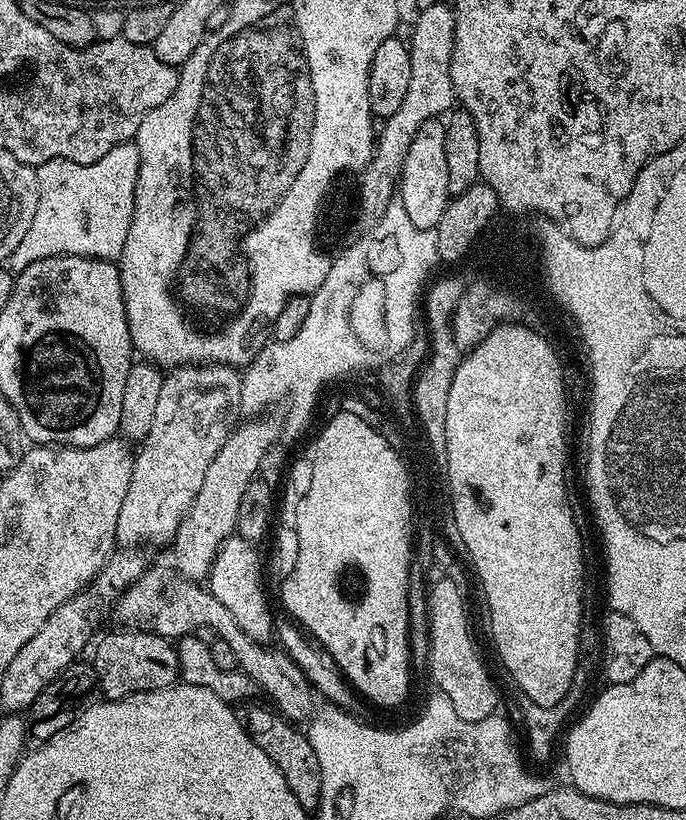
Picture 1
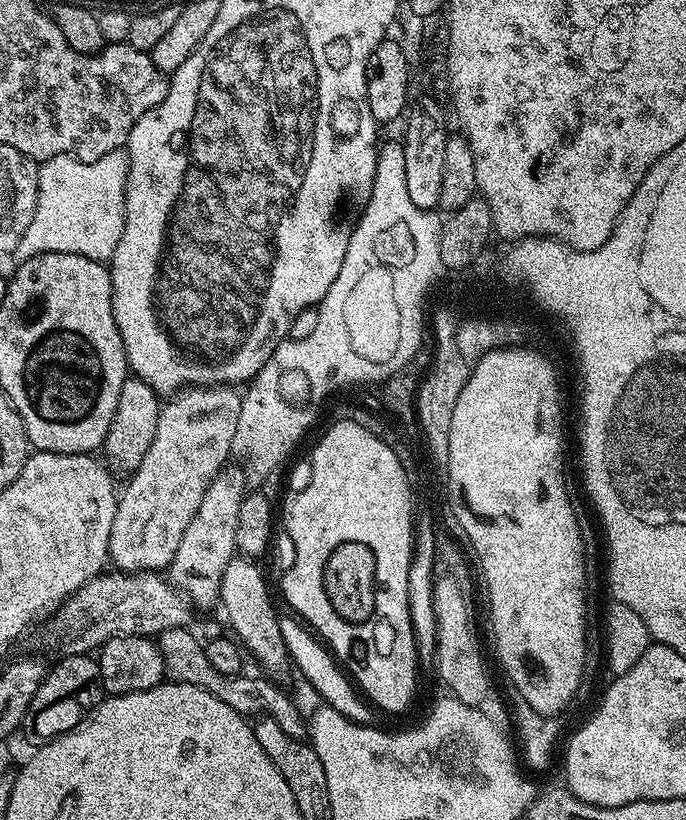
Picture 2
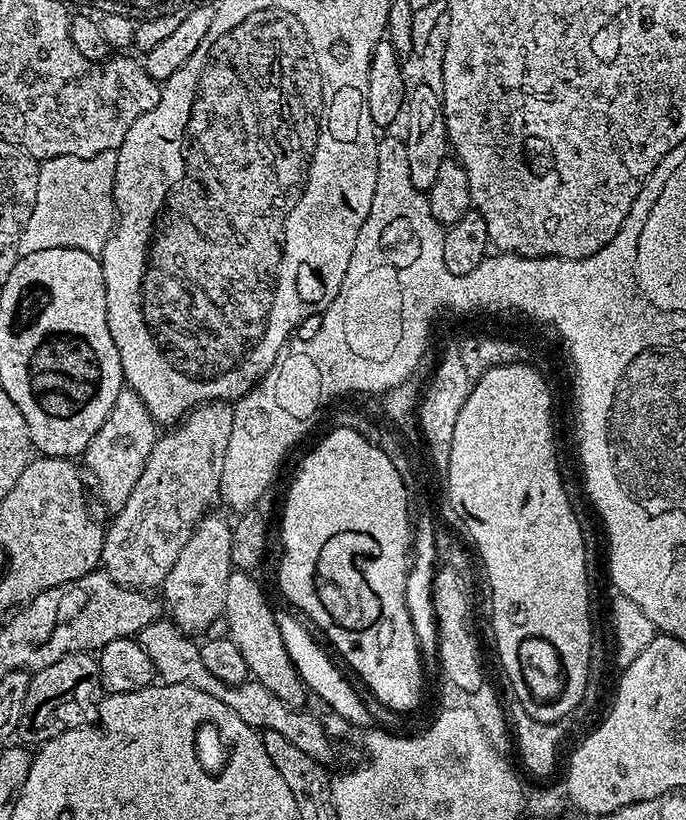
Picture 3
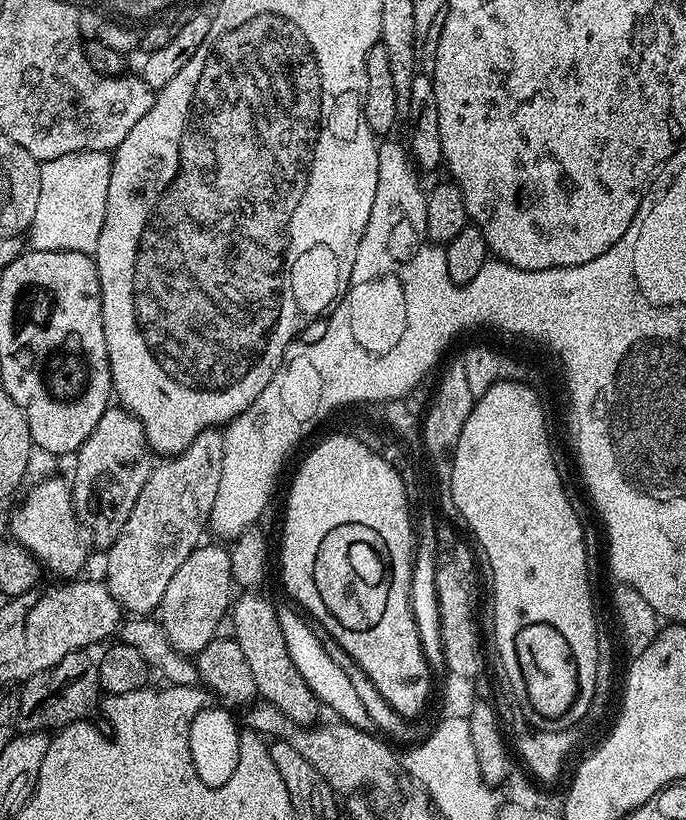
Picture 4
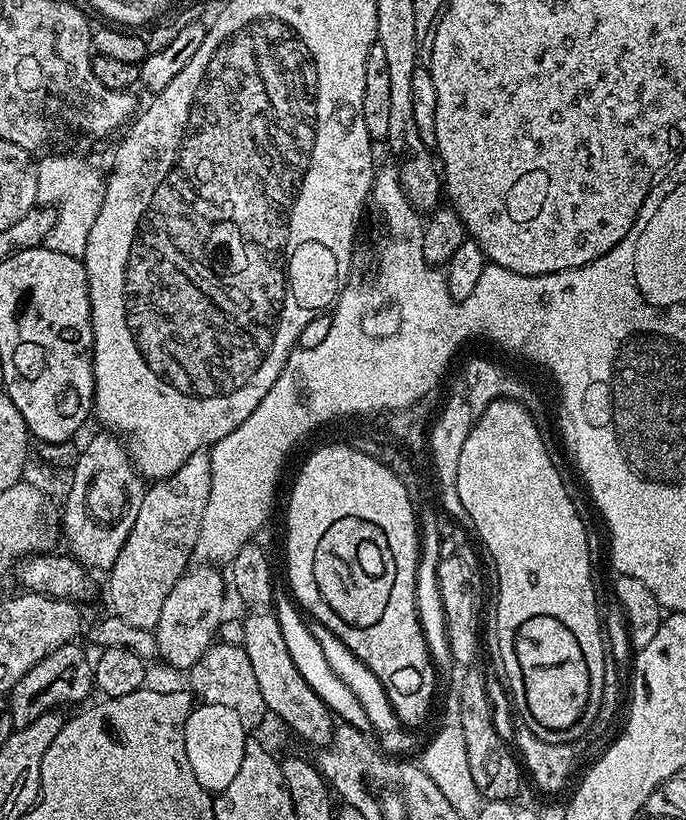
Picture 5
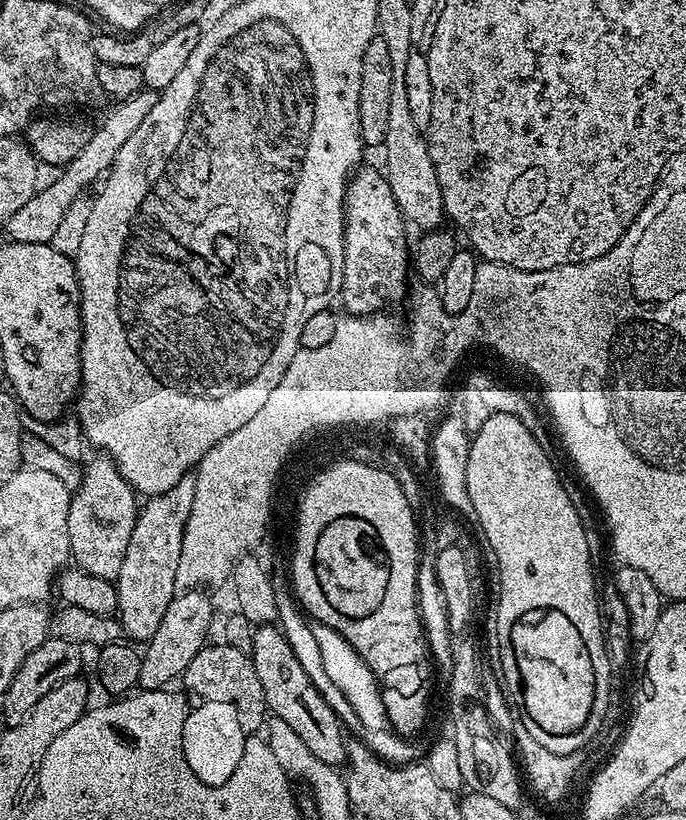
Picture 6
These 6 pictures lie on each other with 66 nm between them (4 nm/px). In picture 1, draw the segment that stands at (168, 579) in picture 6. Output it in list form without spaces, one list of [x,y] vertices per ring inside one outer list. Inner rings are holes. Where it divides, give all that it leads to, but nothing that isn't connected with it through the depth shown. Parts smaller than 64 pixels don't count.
[[[186,364],[171,369],[158,390],[158,402],[154,405],[154,419],[150,430],[144,436],[132,461],[130,487],[126,498],[122,498],[122,510],[118,510],[116,543],[120,546],[144,546],[140,544],[171,545],[184,513],[194,502],[206,469],[214,462],[214,454],[222,450],[226,438],[237,427],[236,415],[241,415],[240,406],[241,373],[226,364]]]

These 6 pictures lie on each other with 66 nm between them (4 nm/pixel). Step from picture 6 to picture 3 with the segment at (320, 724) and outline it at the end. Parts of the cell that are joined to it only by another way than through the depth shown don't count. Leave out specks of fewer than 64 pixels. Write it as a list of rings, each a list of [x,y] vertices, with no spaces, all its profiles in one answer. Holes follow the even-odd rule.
[[[234,570],[226,582],[226,606],[224,607],[223,617],[230,626],[230,638],[234,642],[234,646],[238,646],[242,658],[246,658],[246,666],[251,679],[257,680],[262,686],[266,686],[266,690],[270,690],[270,694],[282,698],[282,702],[286,702],[286,706],[304,708],[306,704],[304,699],[309,698],[310,692],[305,687],[295,665],[291,662],[290,654],[286,652],[286,645],[282,642],[281,631],[276,621],[276,612],[274,608],[268,605],[268,596],[260,589],[260,584],[254,577],[255,575],[247,572]]]

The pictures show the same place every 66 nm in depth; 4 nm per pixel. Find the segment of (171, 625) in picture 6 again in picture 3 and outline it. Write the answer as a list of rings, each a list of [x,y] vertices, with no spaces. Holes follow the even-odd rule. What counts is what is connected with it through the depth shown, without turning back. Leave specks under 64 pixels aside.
[[[205,515],[192,532],[190,542],[182,546],[174,570],[166,574],[162,585],[162,604],[172,623],[189,634],[207,633],[210,622],[223,616],[226,606],[226,582],[232,567],[232,524],[220,516]]]

